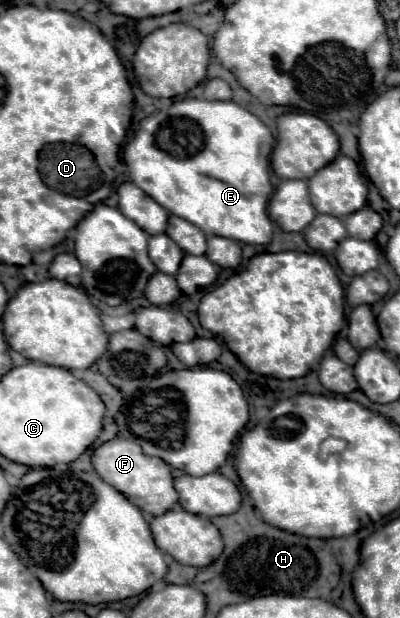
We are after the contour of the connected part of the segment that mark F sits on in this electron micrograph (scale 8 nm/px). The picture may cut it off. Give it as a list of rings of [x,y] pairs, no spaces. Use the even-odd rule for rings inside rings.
[[[114,438],[110,442],[104,442],[100,448],[94,450],[92,466],[104,482],[114,486],[120,494],[124,494],[140,510],[150,512],[154,516],[170,510],[174,506],[174,502],[178,500],[178,494],[174,492],[174,486],[172,486],[170,466],[164,460],[146,456],[142,452],[142,448],[138,448],[138,444],[134,444],[130,440]]]

